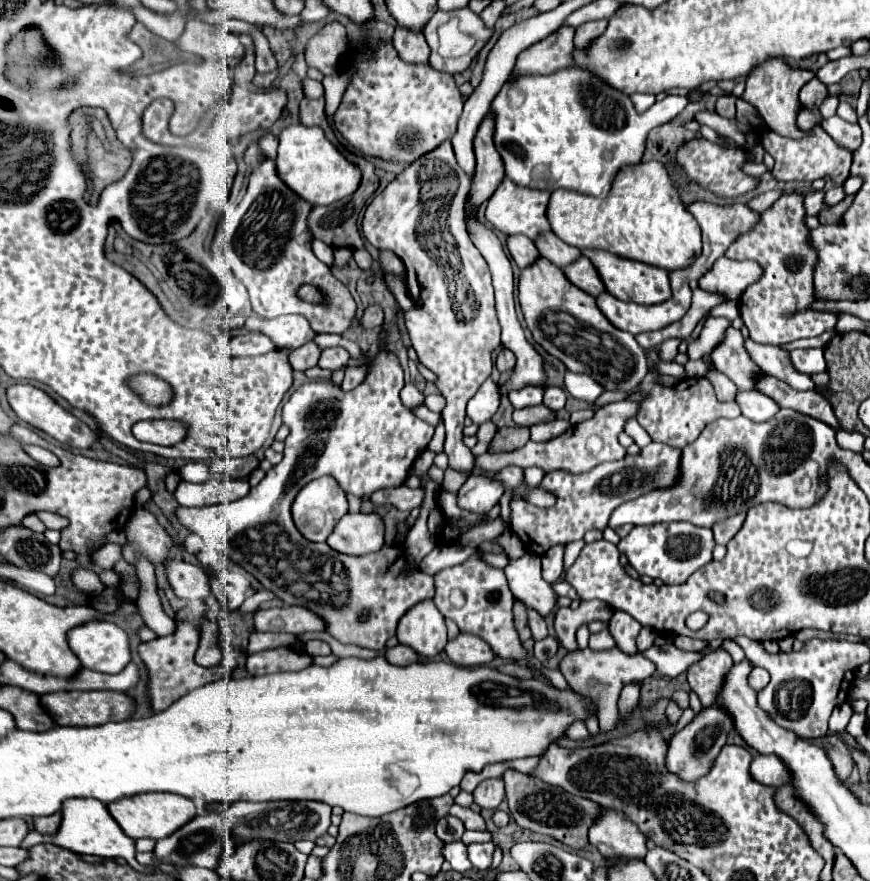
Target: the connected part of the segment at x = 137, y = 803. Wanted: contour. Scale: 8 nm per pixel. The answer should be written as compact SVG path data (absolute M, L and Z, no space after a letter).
M138 794L138 798L122 798L122 802L108 804L108 810L112 818L120 824L120 828L126 832L126 836L134 840L168 838L196 816L196 804L190 802L190 798L182 798L178 794Z

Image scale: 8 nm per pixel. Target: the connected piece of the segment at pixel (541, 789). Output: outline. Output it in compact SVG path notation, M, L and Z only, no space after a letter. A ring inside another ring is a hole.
M512 768L504 772L504 784L506 784L506 798L510 804L510 814L522 828L548 834L574 850L582 850L588 844L588 830L596 822L596 818L602 816L604 812L604 808L592 800L568 794L558 786L546 784L544 780L532 774L522 774Z

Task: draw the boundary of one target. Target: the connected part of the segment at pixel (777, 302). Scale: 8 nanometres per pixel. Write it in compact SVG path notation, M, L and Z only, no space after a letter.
M784 194L776 204L760 214L758 226L742 234L726 252L732 260L754 260L762 268L762 278L750 284L738 300L740 318L744 318L750 338L760 344L784 346L800 338L814 338L822 332L836 330L840 312L814 310L814 268L818 264L816 248L810 244L810 228L806 226L804 196Z

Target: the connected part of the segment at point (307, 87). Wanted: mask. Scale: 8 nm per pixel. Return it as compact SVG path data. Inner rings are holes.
M304 78L302 84L304 84L304 94L308 98L322 98L324 96L324 86L320 82L316 82L312 78Z

